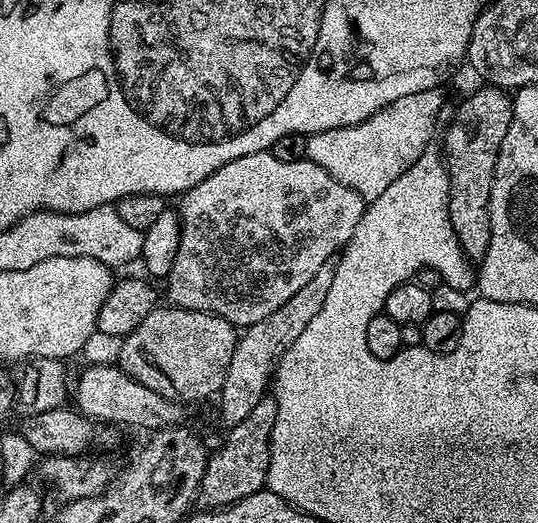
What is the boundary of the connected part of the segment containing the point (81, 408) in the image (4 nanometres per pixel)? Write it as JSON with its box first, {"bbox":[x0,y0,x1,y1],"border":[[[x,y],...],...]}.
{"bbox":[73,365,184,433],"border":[[[87,365],[79,375],[79,388],[74,388],[73,403],[79,414],[94,419],[96,423],[122,427],[144,427],[147,433],[163,430],[164,427],[178,427],[184,422],[184,408],[175,399],[161,397],[153,389],[145,389],[133,377],[123,372],[122,367],[112,365]]]}

